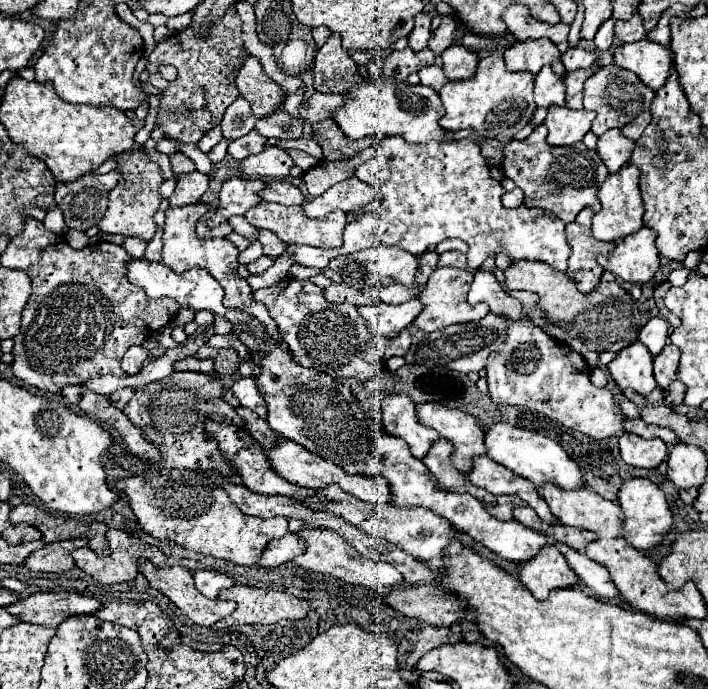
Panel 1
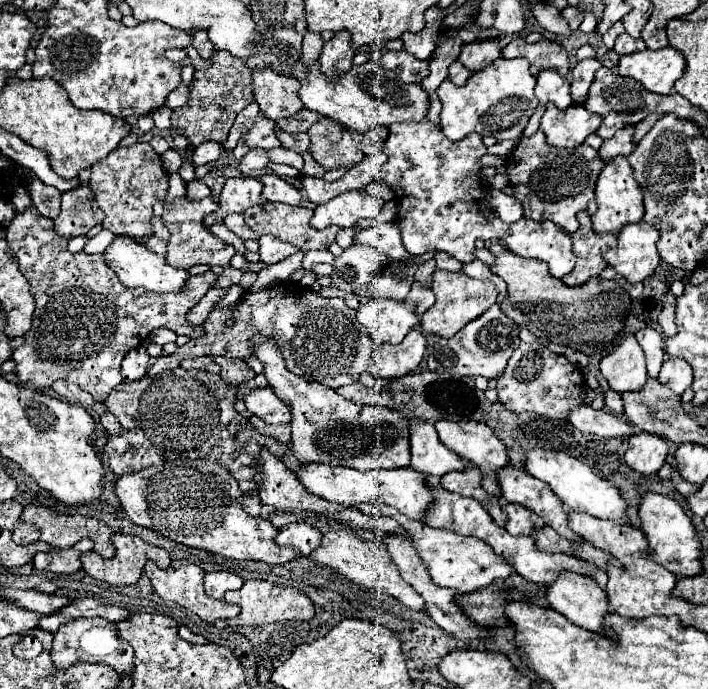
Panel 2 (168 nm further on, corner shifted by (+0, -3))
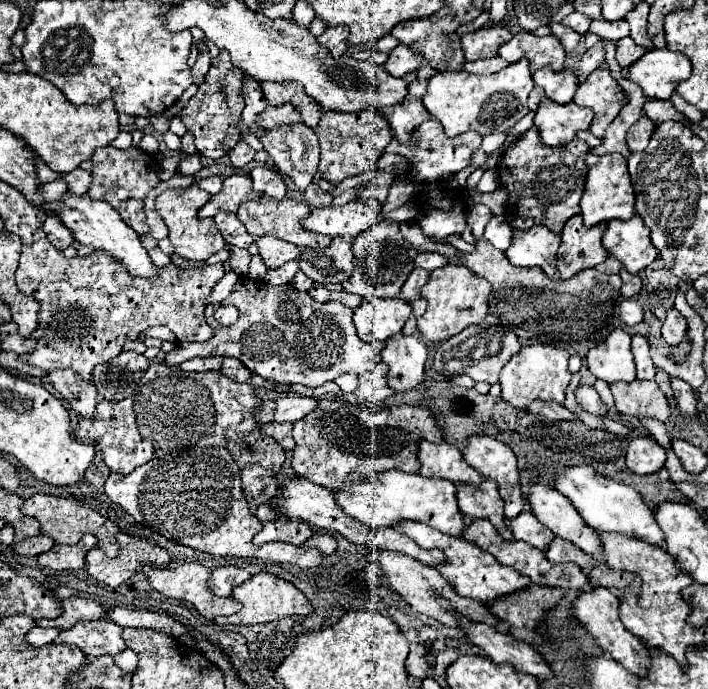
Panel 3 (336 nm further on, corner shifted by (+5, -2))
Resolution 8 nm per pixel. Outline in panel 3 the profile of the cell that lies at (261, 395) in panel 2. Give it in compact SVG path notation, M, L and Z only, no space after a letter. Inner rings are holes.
M286 393L282 397L276 397L276 409L274 409L274 423L284 423L284 421L298 421L302 415L310 413L316 407L316 399Z

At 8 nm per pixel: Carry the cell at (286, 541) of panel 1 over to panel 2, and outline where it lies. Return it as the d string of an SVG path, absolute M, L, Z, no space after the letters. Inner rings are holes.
M295 522L295 524L287 524L285 528L281 528L275 536L275 542L279 546L295 546L299 548L301 556L309 556L321 542L321 532L317 528L313 528L307 522Z

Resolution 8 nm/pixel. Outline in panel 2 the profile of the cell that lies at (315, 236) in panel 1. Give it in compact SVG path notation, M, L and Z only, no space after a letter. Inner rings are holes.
M257 204L251 206L249 210L245 210L245 222L247 226L257 232L257 234L271 234L281 238L283 242L289 242L293 246L299 246L301 250L325 250L331 246L331 242L335 242L335 236L339 232L337 226L329 226L325 230L315 230L311 228L310 220L313 216L313 211L303 206L287 206L287 204Z

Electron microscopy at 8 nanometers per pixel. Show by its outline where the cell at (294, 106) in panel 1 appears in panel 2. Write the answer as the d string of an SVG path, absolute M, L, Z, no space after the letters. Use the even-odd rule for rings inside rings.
M307 30L305 38L303 38L303 54L301 54L305 66L309 66L315 58L319 58L321 46L323 46L321 34L319 32L313 32L313 30Z

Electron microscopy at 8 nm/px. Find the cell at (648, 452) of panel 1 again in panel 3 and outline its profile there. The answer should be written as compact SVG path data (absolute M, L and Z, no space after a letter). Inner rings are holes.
M634 437L628 445L626 467L636 475L650 475L664 467L666 451L652 437Z

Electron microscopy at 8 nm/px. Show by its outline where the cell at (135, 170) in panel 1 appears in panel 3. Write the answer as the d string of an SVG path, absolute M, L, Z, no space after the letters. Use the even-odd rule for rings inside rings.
M102 147L92 155L92 183L88 189L88 197L92 201L108 201L120 217L130 225L138 235L148 233L146 215L144 215L144 197L150 189L160 183L154 157L142 149L116 149L116 147Z

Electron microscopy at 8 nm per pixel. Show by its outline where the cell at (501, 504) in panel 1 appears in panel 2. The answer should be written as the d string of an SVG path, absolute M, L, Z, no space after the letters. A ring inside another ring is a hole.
M505 504L505 512L509 516L505 530L509 530L513 536L521 536L521 534L529 536L531 530L545 526L545 522L539 516L533 516L527 508L519 504Z

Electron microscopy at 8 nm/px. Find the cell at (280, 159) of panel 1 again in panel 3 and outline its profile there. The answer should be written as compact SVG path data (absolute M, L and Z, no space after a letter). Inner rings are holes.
M238 141L236 147L228 155L230 155L230 161L234 167L246 167L254 159L256 151L250 145L246 145L244 141Z

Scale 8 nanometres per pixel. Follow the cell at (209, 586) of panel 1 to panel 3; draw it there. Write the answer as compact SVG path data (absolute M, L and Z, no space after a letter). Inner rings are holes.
M218 567L212 571L210 577L210 589L216 597L230 597L232 589L240 583L244 583L250 577L250 573L246 569L240 567Z

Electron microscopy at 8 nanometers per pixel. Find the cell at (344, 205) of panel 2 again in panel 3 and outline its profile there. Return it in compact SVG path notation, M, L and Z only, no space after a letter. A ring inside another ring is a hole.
M352 201L342 207L320 207L312 209L310 217L302 219L302 227L330 237L340 235L344 239L354 239L378 221L378 211L380 205L376 203L374 209L368 201Z

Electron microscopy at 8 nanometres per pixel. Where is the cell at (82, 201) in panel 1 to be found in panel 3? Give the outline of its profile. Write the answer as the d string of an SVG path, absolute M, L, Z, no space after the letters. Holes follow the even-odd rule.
M50 213L50 217L44 223L44 231L46 231L48 239L52 241L52 245L58 249L66 249L66 247L74 245L72 231L62 223L62 219L56 213Z

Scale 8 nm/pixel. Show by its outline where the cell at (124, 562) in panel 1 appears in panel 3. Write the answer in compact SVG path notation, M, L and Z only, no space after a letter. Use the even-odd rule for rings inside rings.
M118 533L116 541L120 545L120 551L114 559L108 559L100 549L90 549L86 553L86 571L100 583L118 587L134 575L136 565L140 563L158 567L170 563L168 545L160 547L148 539L132 537L126 533Z

